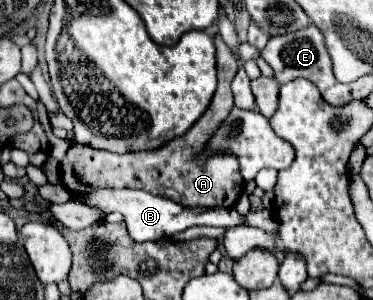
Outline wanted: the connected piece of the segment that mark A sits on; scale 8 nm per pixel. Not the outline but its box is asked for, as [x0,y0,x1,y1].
[60,36,244,208]

